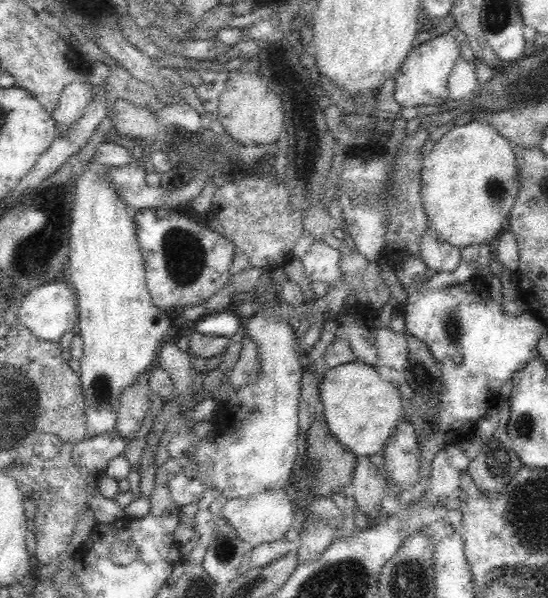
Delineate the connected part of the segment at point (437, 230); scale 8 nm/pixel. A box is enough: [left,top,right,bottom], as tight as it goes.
[420,118,520,271]

